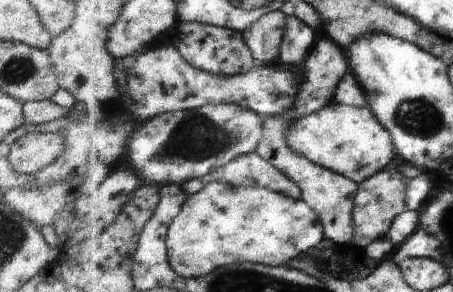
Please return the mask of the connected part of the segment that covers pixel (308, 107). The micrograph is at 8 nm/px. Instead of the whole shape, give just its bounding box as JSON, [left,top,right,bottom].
[296,39,352,117]

